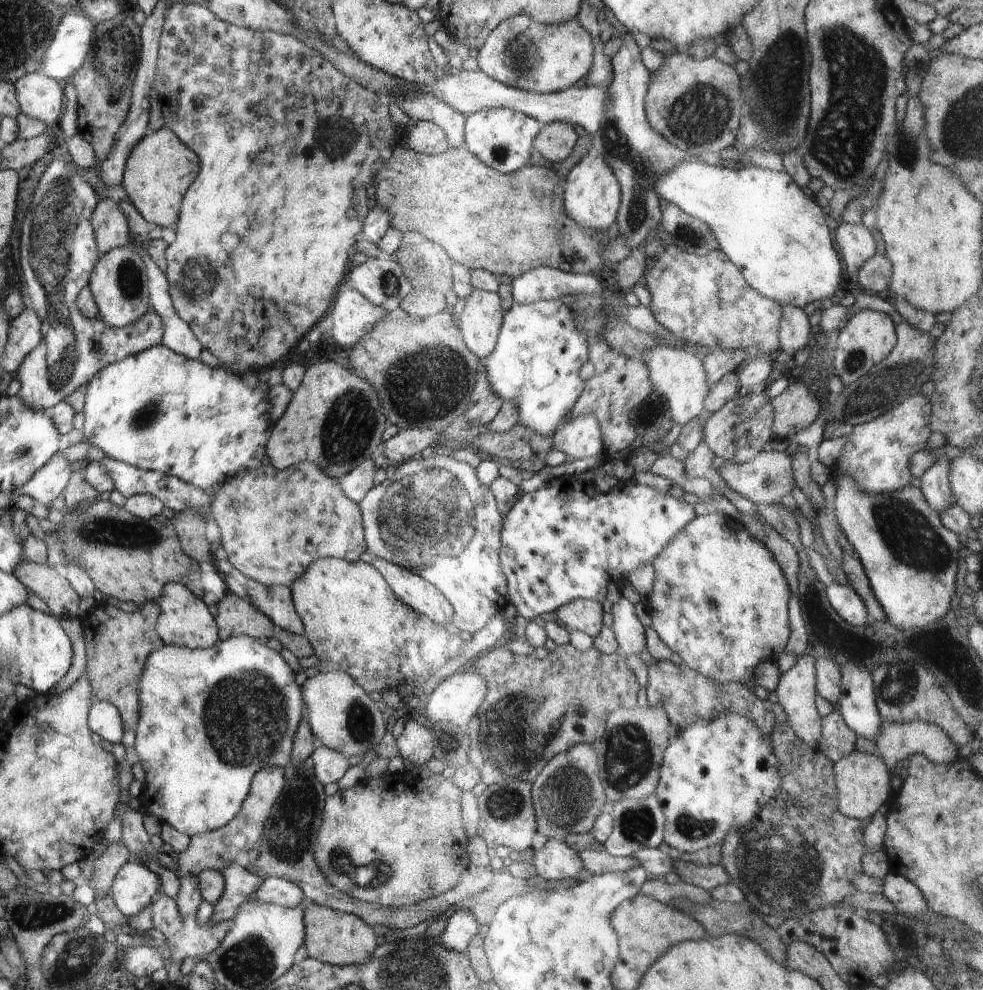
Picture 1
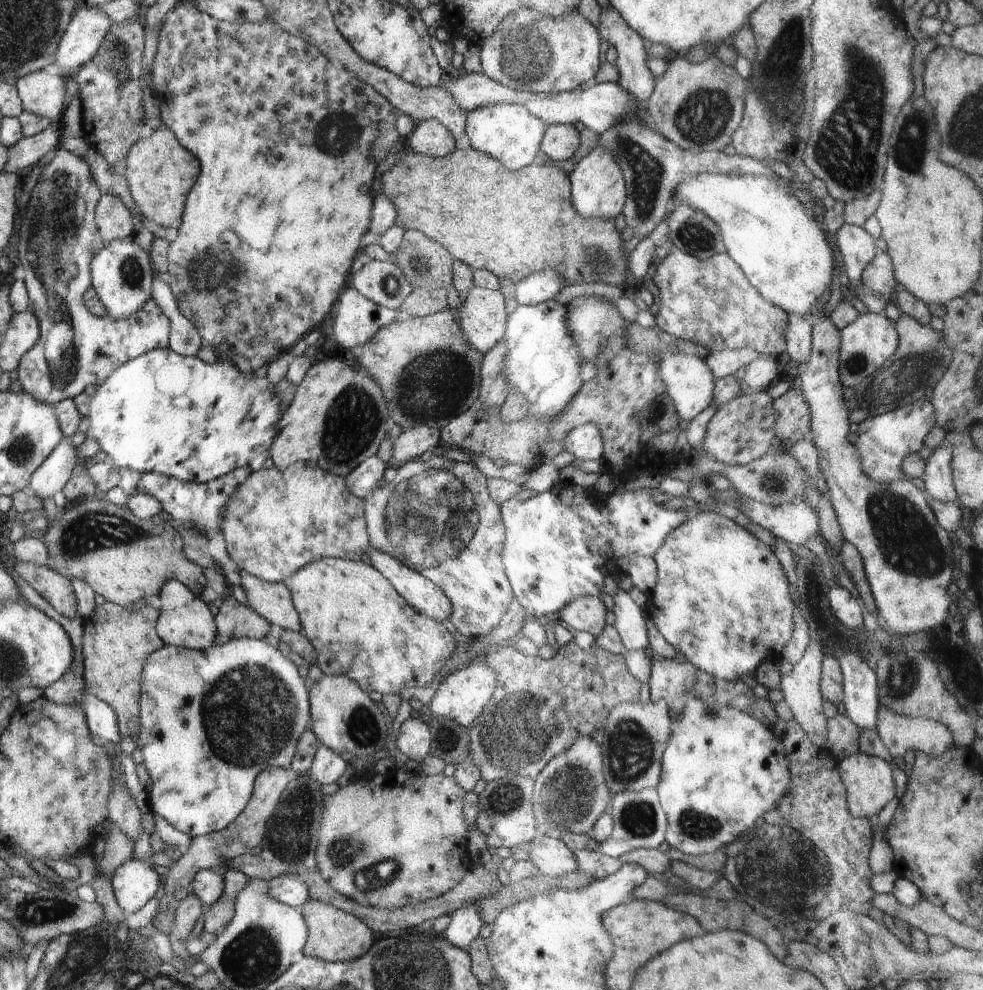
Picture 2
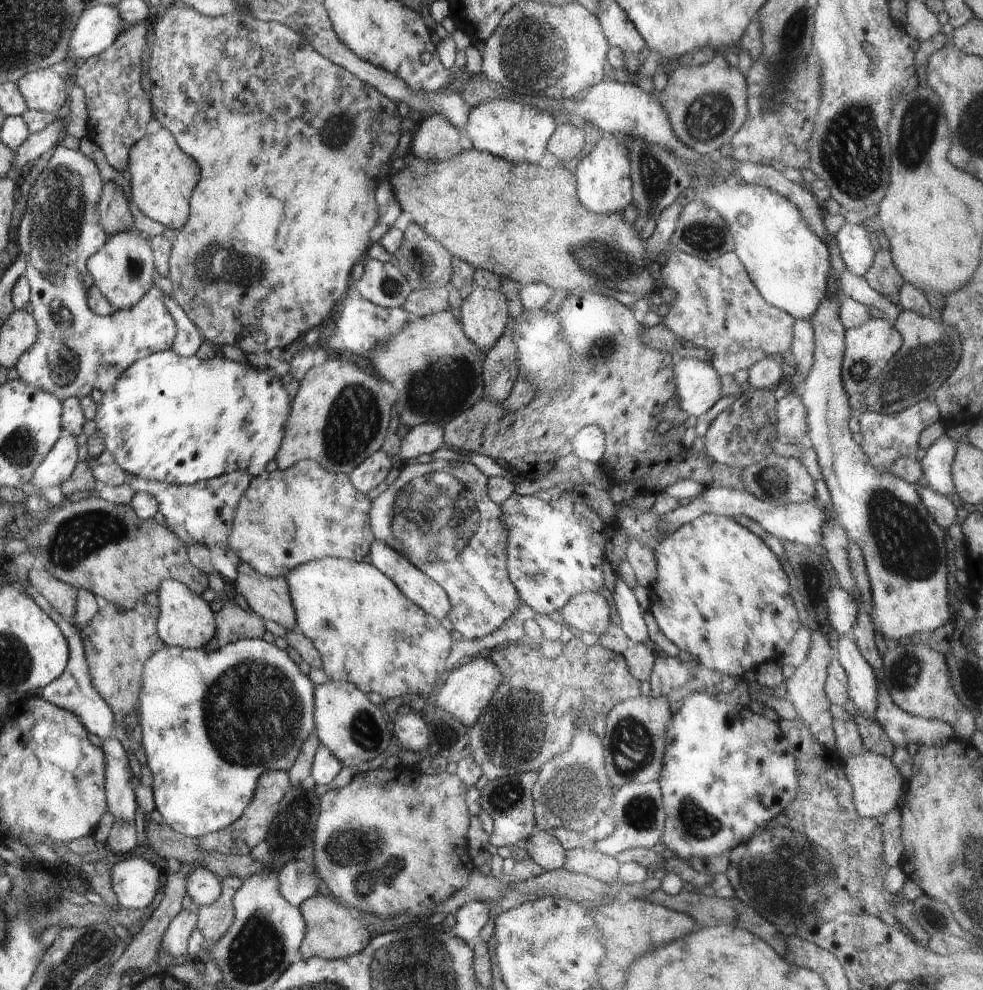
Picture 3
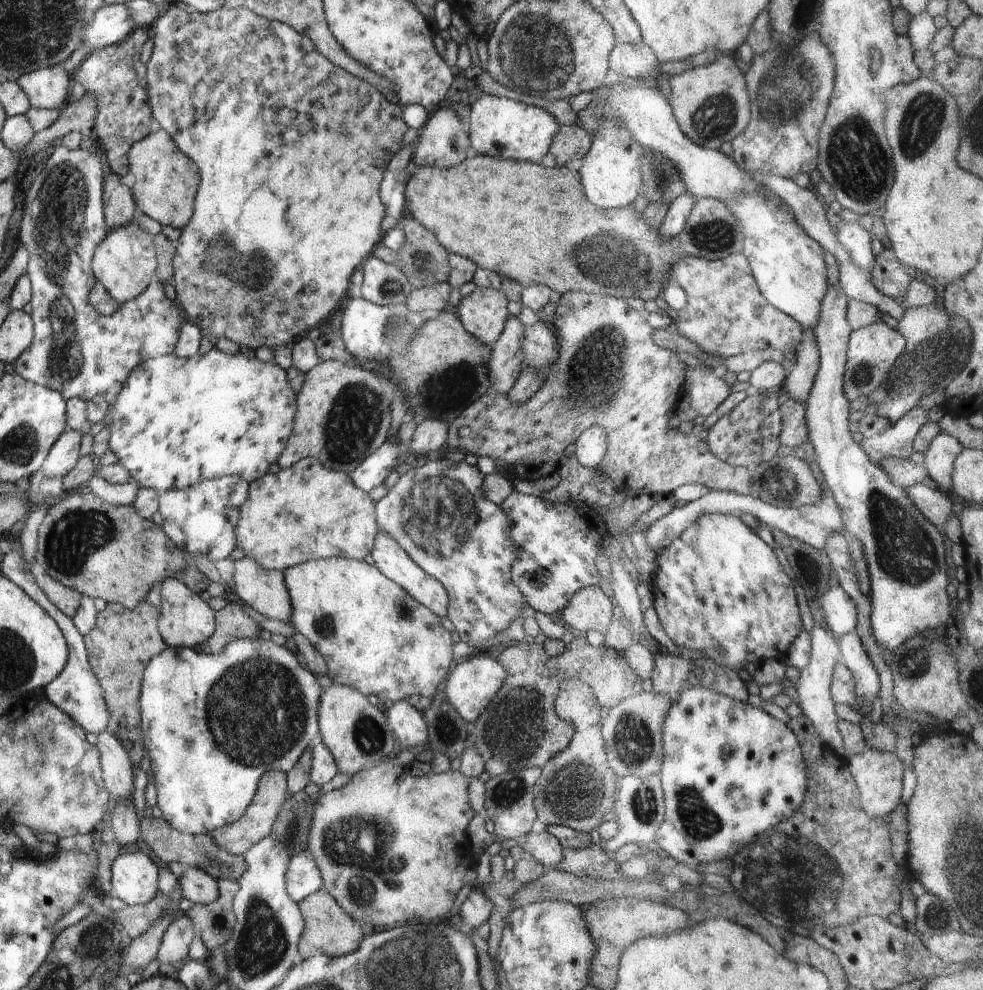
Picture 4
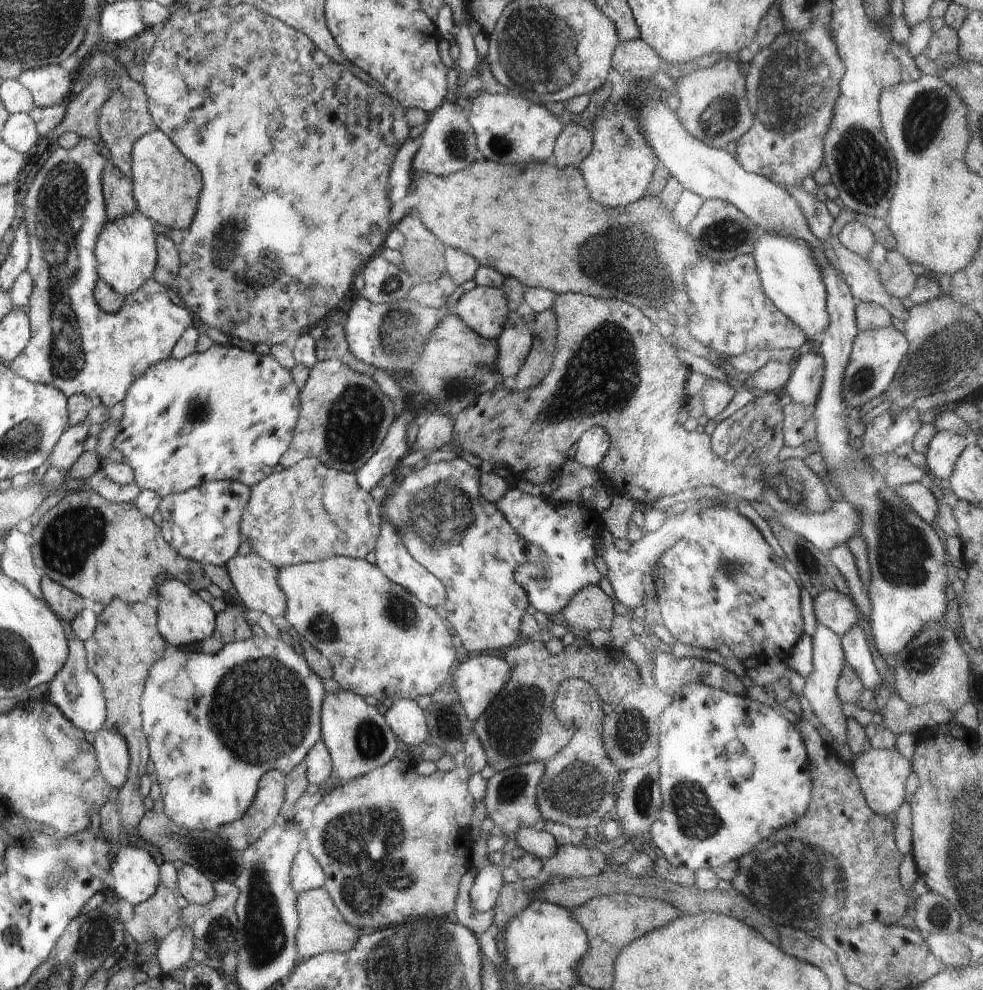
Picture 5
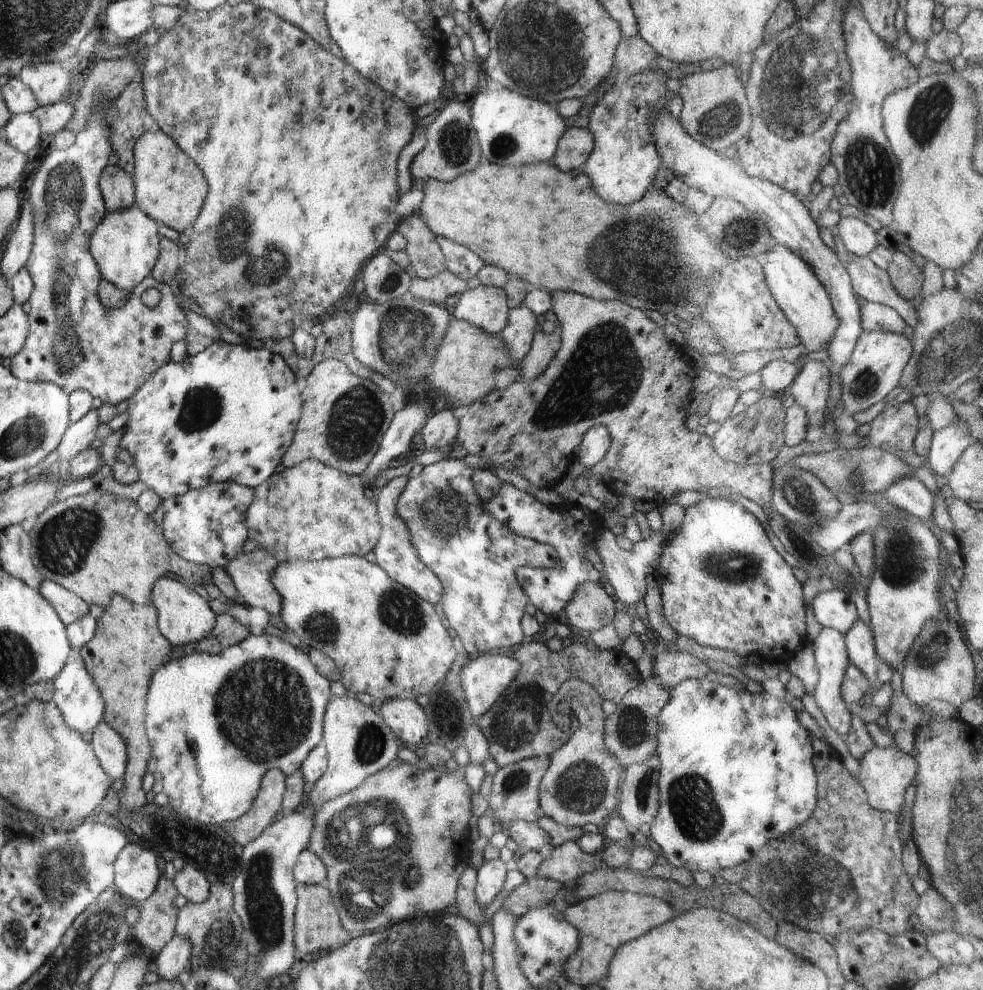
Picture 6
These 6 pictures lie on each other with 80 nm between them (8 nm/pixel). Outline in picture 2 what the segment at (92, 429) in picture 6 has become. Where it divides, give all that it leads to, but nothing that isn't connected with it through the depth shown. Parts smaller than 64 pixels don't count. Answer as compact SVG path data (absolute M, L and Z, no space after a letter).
M65 438L35 471L27 490L39 498L53 498L56 492L62 491L78 466L76 447L70 438Z

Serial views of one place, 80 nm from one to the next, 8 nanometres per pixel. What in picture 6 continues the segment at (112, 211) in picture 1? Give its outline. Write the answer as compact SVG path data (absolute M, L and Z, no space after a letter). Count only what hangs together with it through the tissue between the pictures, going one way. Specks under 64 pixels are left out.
M108 165L99 184L108 211L134 206L134 182L123 168Z

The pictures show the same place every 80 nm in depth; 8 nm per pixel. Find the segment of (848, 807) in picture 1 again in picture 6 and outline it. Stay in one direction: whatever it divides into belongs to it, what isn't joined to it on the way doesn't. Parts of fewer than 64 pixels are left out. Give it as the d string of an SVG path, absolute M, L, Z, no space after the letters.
M896 745L888 748L874 747L860 760L859 782L866 791L870 806L879 811L891 812L900 816L904 806L904 793L910 784L914 784L919 764L913 754L902 752Z

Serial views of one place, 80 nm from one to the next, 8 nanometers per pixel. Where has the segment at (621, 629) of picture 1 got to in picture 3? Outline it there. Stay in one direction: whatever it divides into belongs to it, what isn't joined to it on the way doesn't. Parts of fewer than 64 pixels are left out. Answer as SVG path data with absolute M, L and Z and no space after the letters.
M616 573L613 590L614 606L619 614L622 630L630 643L643 643L649 637L647 624L643 617L643 609L638 605L634 591L630 589L619 574Z

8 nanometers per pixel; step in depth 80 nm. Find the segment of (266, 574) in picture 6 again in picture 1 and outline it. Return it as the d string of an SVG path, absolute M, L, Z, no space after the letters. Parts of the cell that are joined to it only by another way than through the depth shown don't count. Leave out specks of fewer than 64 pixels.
M247 579L247 596L264 616L276 623L276 626L297 635L305 634L303 622L294 606L290 587L268 586Z

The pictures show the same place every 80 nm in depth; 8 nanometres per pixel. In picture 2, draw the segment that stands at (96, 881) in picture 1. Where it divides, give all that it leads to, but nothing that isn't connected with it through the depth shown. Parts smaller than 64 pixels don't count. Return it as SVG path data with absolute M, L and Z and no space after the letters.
M114 826L105 839L103 858L98 865L98 874L106 875L109 879L111 874L127 860L132 859L134 852L134 841L125 835L120 828Z

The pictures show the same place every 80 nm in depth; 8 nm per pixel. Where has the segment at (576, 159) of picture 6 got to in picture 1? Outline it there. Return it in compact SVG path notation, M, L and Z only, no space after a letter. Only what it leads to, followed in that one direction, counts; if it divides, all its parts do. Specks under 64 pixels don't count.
M551 122L541 125L533 147L552 162L562 162L570 156L578 139L572 123Z

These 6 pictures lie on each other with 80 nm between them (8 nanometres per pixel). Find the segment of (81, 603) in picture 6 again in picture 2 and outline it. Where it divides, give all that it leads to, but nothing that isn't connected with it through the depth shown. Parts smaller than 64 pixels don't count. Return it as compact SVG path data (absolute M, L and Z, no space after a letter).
M14 562L18 574L42 596L52 608L66 616L74 618L77 614L77 600L71 580L57 573L54 568L34 563Z

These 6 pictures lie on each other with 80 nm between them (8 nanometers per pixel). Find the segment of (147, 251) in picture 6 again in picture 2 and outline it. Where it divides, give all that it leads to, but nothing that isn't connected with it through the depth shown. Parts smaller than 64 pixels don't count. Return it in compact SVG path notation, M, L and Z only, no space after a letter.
M132 237L111 240L108 248L102 247L100 256L92 259L91 287L95 288L99 299L108 308L108 316L123 319L142 308L150 298L152 284L151 256L144 252Z

